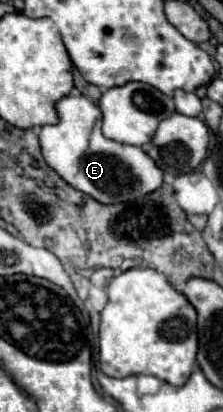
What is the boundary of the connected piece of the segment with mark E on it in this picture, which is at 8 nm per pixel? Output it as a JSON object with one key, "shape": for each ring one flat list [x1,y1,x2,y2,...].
{"shape":[[66,95,56,103,56,113,56,125,40,127,40,147,46,163,74,189,100,203,124,203,136,201,162,185,164,173,142,147,116,143,102,135,102,113,94,101,84,95]]}

